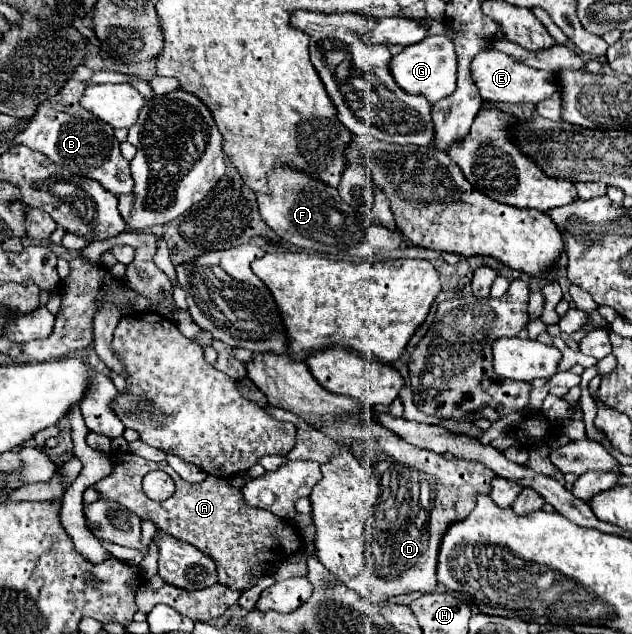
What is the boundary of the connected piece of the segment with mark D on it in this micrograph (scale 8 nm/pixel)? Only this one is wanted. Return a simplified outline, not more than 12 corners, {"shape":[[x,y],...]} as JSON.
{"shape":[[290,354],[248,378],[340,454],[310,494],[326,570],[372,604],[438,584],[496,474],[334,396]]}

